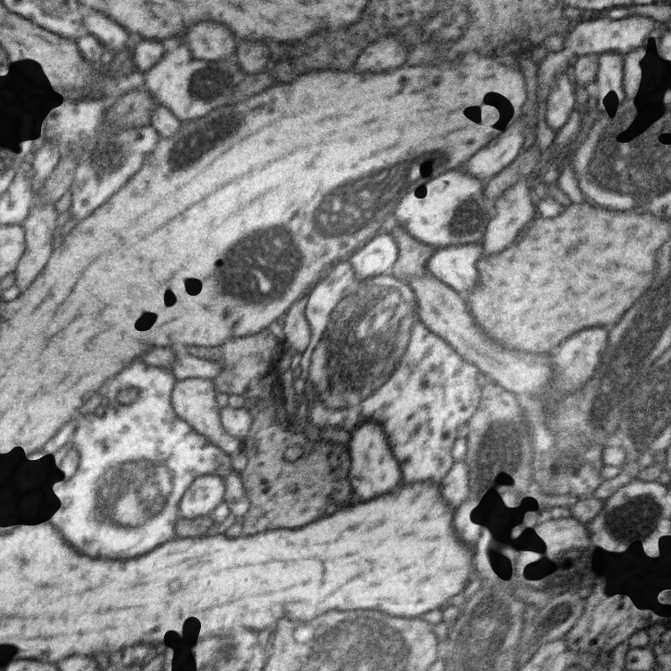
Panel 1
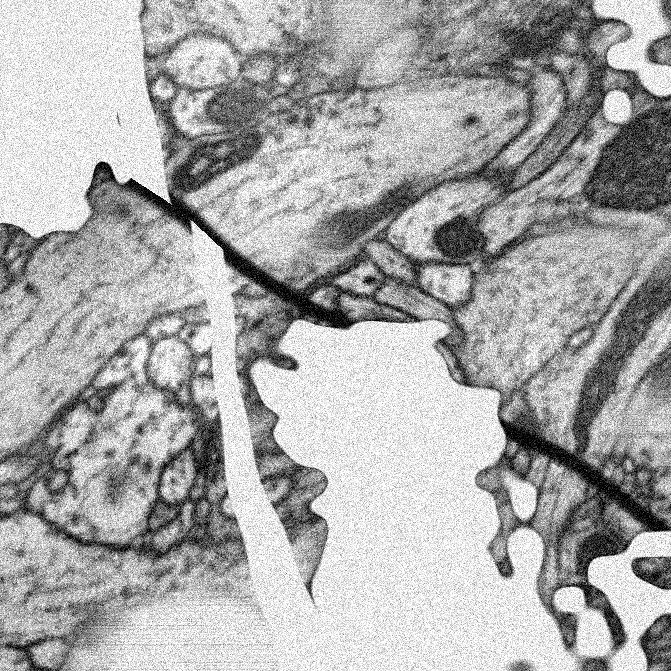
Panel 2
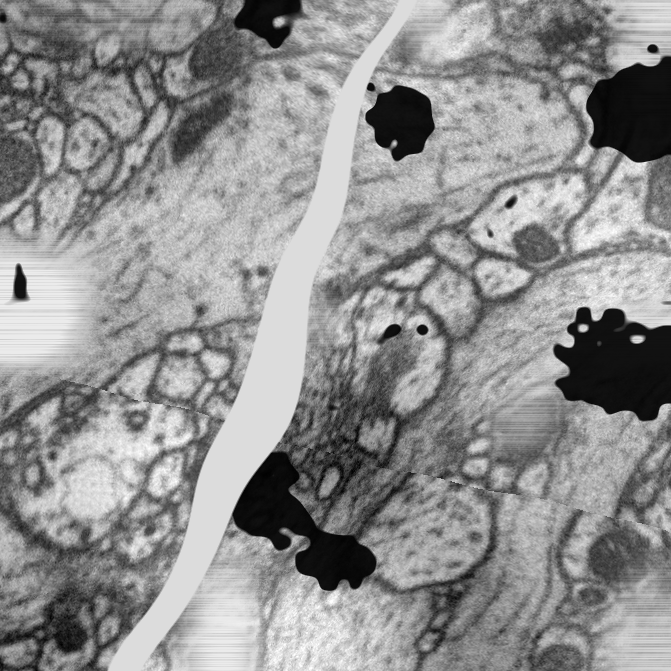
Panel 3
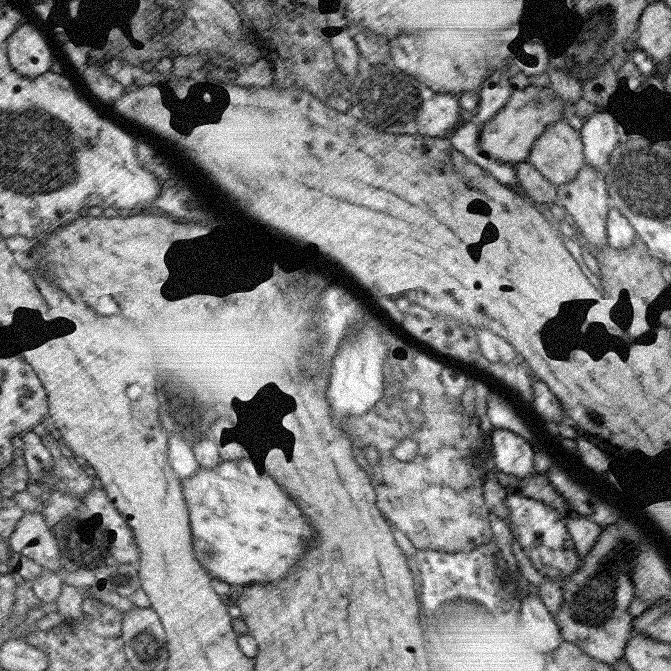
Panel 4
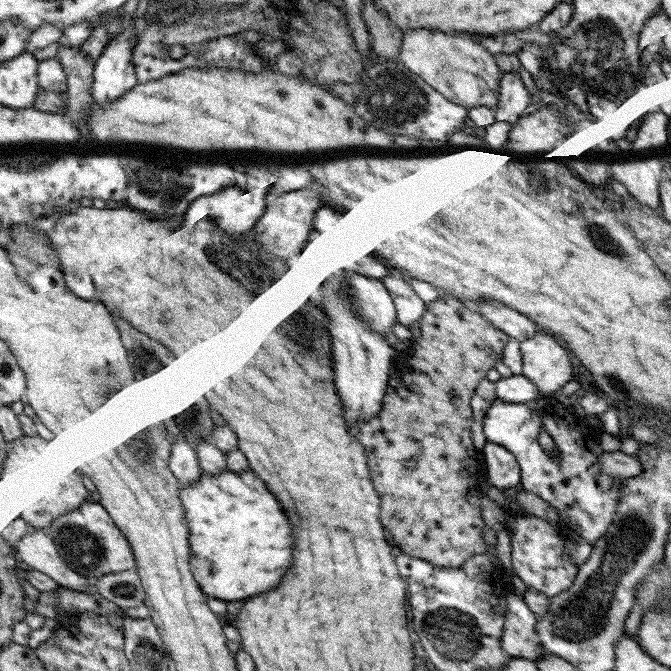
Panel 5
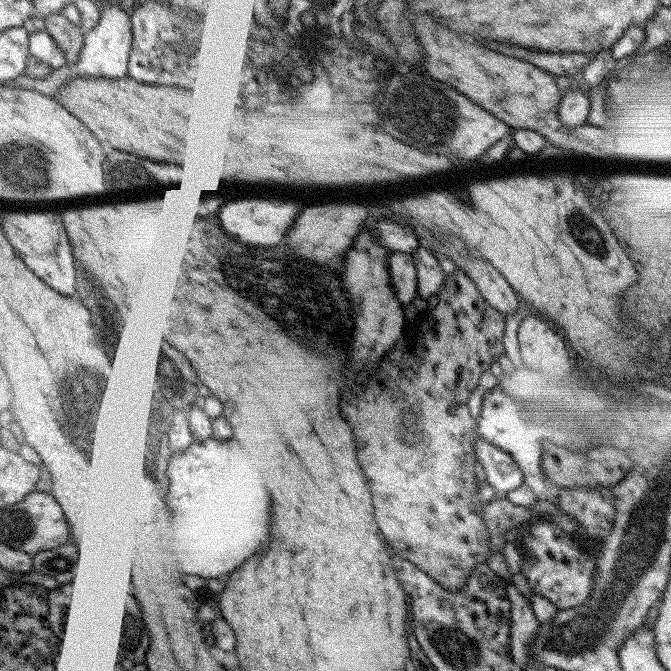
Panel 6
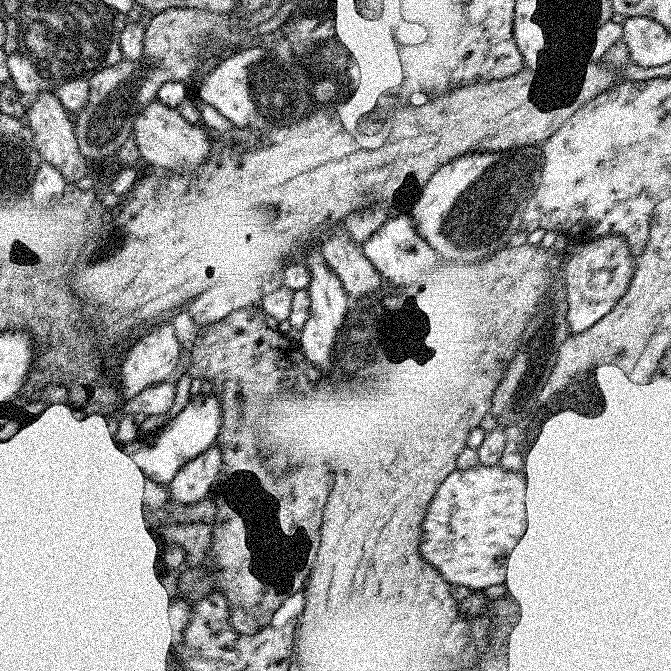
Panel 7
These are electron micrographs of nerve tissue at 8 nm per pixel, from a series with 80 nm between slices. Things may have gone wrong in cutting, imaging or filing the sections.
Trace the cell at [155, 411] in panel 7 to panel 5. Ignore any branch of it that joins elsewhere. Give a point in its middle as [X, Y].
[518, 388]

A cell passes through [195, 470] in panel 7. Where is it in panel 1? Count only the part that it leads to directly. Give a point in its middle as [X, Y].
[205, 492]

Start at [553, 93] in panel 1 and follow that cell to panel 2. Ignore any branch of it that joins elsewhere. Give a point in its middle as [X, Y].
[574, 73]

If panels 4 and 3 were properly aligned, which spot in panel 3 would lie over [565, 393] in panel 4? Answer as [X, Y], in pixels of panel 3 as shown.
[112, 364]

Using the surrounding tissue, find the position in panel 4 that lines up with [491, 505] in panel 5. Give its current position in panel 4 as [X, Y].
[501, 490]

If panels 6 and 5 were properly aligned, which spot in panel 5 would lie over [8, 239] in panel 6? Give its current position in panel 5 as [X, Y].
[7, 261]

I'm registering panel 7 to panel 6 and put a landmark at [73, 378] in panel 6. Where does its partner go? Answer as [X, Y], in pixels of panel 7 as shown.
[578, 403]

